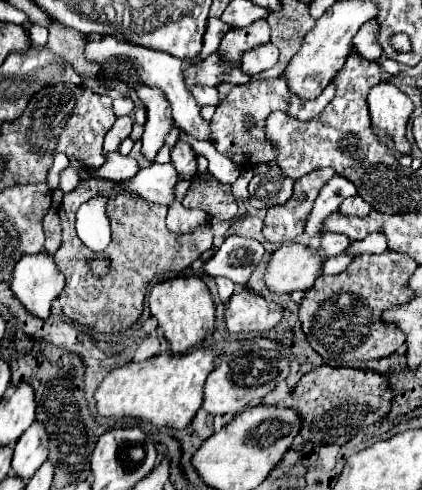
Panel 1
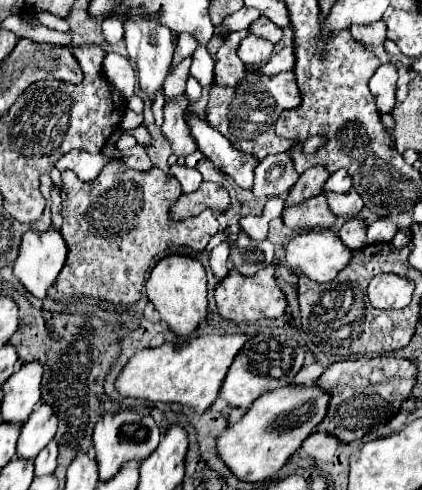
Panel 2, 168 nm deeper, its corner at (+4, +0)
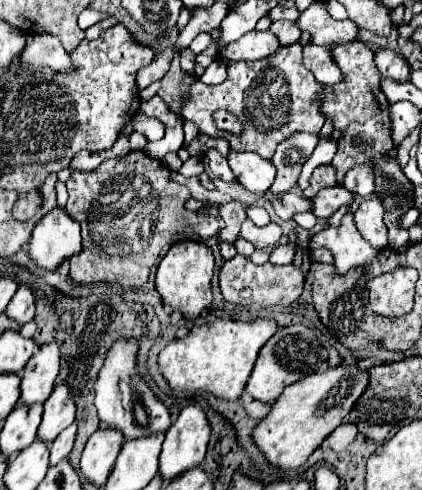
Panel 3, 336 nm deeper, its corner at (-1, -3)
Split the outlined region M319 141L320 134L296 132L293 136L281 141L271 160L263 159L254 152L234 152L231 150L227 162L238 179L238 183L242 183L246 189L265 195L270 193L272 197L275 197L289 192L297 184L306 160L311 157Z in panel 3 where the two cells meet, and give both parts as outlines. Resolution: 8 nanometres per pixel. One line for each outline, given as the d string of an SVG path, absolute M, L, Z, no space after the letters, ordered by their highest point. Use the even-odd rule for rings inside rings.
M296 132L281 141L276 147L271 161L276 166L277 174L269 189L272 197L283 195L297 184L306 160L318 146L320 134Z
M229 152L227 158L230 169L238 183L254 193L268 195L276 178L277 169L271 160L263 159L254 152Z

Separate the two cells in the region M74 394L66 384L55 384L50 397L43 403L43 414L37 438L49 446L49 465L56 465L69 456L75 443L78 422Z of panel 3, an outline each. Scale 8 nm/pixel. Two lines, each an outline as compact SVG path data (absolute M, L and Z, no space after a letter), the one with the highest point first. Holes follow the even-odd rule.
M66 382L55 384L50 397L43 403L37 438L51 445L59 433L75 422L76 417L77 406L70 386Z
M72 422L66 427L54 442L49 445L49 465L56 465L61 459L69 456L72 452L78 432L78 422Z

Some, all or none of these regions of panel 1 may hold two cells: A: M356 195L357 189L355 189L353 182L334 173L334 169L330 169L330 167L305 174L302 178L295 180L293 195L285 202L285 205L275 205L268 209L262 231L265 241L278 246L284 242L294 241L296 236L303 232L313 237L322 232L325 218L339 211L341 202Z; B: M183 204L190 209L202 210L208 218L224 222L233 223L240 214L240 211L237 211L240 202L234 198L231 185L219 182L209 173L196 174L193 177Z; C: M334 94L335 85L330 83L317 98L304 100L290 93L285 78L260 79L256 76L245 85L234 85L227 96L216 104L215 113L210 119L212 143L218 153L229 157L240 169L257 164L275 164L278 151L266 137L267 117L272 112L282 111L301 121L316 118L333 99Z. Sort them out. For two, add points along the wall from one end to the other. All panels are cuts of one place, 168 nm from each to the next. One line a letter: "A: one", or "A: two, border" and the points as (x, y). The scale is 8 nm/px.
A: two, border (334, 173), (316, 195), (312, 208), (305, 219), (304, 231)
B: one
C: one

